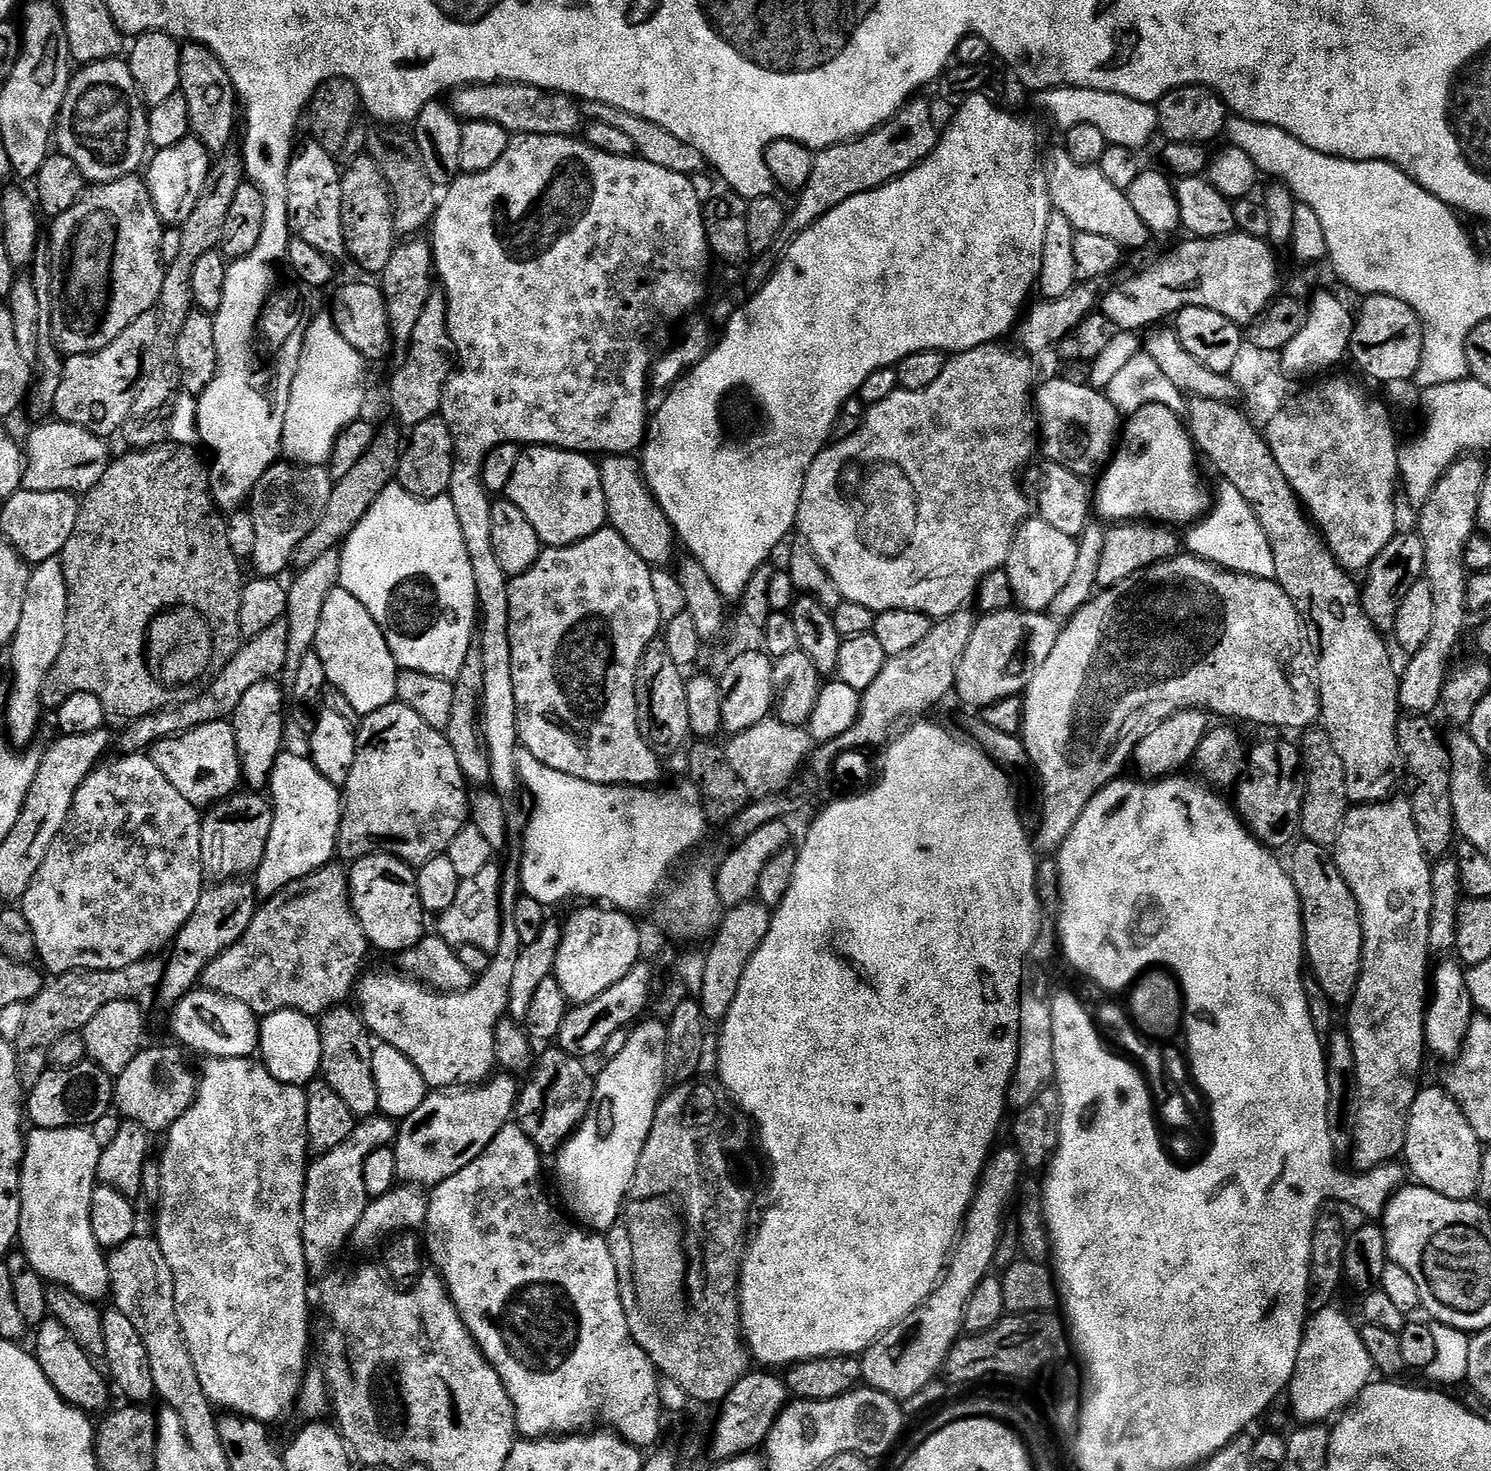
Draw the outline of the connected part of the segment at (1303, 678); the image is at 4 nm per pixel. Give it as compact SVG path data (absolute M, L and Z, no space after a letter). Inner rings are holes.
M1177 554L1168 560L1142 570L1137 576L1131 576L1126 582L1118 582L1112 588L1097 591L1086 606L1082 606L1061 627L1058 642L1054 642L1054 650L1050 650L1050 658L1042 662L1038 674L1024 689L1024 721L1018 727L1019 735L1026 746L1026 754L1031 767L1036 768L1036 776L1040 779L1040 796L1044 801L1040 804L1040 829L1034 832L1034 844L1041 853L1059 853L1061 846L1066 842L1070 830L1082 818L1082 810L1094 798L1096 792L1101 792L1111 780L1117 779L1124 767L1129 767L1130 761L1136 755L1138 742L1154 730L1154 726L1162 726L1166 718L1183 708L1199 708L1209 713L1217 712L1220 718L1231 718L1233 721L1249 720L1252 724L1265 724L1268 728L1300 728L1307 730L1320 720L1320 686L1316 679L1318 652L1308 641L1304 633L1305 621L1300 611L1290 602L1286 590L1273 580L1260 580L1244 573L1228 572L1218 565L1210 564L1198 557L1189 554Z

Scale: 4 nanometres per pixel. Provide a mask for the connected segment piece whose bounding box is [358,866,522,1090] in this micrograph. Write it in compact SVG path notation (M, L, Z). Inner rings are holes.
M505 867L500 878L500 912L504 916L502 938L498 942L498 950L491 953L490 966L486 971L479 973L478 979L470 990L441 994L429 988L427 984L421 984L419 980L409 978L396 970L393 972L368 970L358 981L358 996L360 992L358 1011L369 1033L377 1041L400 1050L418 1068L418 1073L422 1074L429 1089L463 1090L469 1086L482 1084L493 1075L497 1067L494 1034L498 1022L505 1019L508 1010L510 985L514 979L514 962L518 962L518 954L522 947L518 938L518 922L516 921L516 901L521 895L519 867Z

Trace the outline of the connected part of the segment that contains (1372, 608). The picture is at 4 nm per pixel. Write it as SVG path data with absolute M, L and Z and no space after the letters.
M1397 531L1396 537L1374 558L1362 580L1360 588L1360 605L1364 608L1366 618L1382 634L1391 633L1394 622L1398 618L1398 606L1402 606L1402 598L1406 598L1406 590L1414 586L1416 580L1424 575L1424 543L1415 531Z

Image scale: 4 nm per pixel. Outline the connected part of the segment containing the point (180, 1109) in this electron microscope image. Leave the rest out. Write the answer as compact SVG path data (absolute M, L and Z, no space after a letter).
M145 1047L114 1080L115 1111L124 1120L132 1120L150 1134L167 1134L174 1122L178 1122L178 1118L182 1118L182 1114L186 1114L186 1110L190 1110L196 1101L197 1073L194 1068L192 1072L191 1066L184 1061L185 1053L179 1047L171 1047Z

